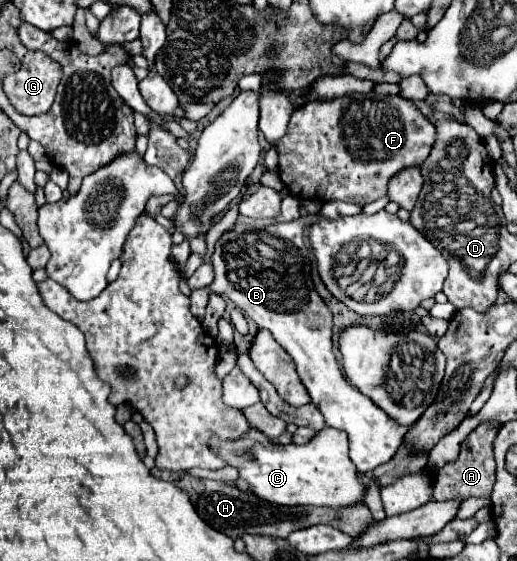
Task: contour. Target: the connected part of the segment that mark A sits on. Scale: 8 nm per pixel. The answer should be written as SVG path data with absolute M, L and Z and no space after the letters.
M484 421L474 431L468 433L468 437L460 445L460 455L454 461L448 461L436 477L434 485L434 499L436 501L448 501L448 497L488 497L492 493L494 481L496 481L496 461L494 461L494 437L498 435L500 423L496 421Z

